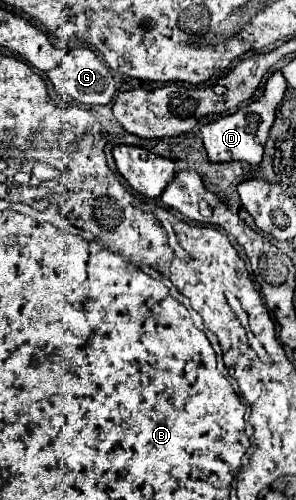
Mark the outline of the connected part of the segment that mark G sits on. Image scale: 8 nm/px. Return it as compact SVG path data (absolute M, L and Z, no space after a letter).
M86 46L68 50L64 60L60 62L60 66L56 66L48 72L48 79L63 102L68 104L70 99L76 104L84 106L106 105L114 100L114 94L116 94L110 68L96 56L94 50L90 50Z

